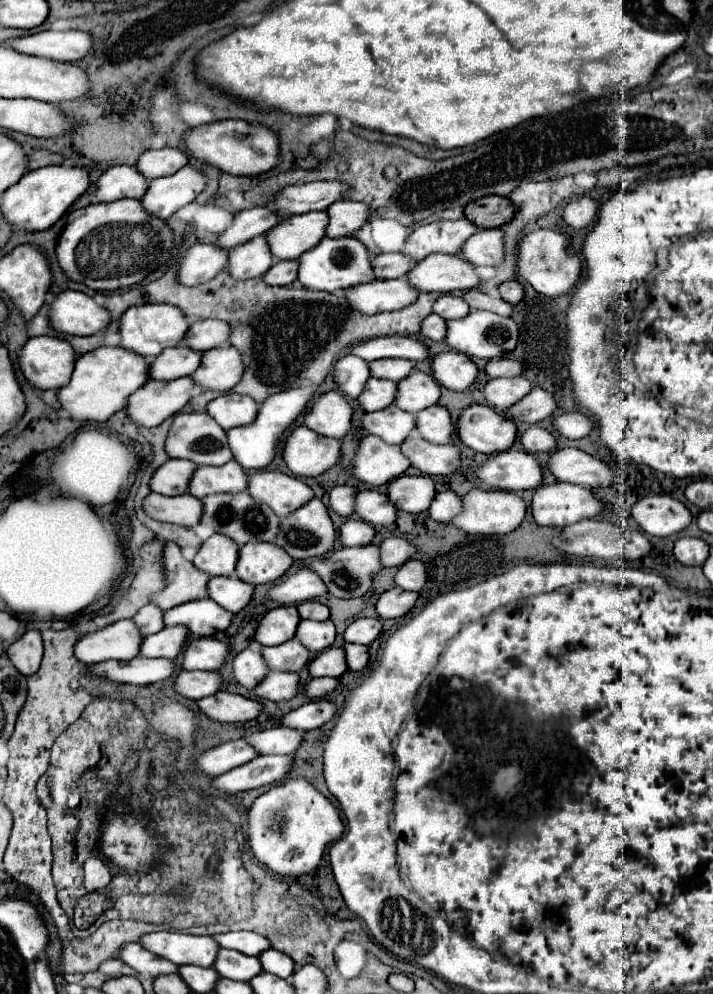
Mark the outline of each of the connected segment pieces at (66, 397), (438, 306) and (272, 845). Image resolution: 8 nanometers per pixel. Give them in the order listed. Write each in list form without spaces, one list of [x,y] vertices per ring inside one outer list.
[[[100,347],[76,359],[70,383],[56,391],[62,409],[76,421],[108,421],[116,411],[124,409],[124,399],[148,381],[148,361],[142,355],[124,351],[122,347]]]
[[[442,295],[440,299],[436,299],[432,311],[434,313],[436,311],[444,311],[444,313],[436,313],[436,315],[442,315],[448,321],[448,319],[462,319],[464,315],[468,315],[470,309],[466,307],[466,303],[460,297],[456,297],[456,295]]]
[[[304,777],[272,785],[248,809],[248,841],[254,857],[278,877],[296,879],[312,873],[330,843],[342,837],[344,825],[338,809]]]

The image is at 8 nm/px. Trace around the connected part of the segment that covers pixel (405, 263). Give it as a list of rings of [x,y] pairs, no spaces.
[[[388,253],[388,255],[378,255],[372,259],[372,269],[376,279],[398,279],[404,277],[408,267],[412,267],[412,259],[400,253]]]

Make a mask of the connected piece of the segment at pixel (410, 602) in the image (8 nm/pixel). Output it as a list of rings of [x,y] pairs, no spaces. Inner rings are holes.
[[[394,587],[394,589],[390,589],[390,591],[380,595],[380,599],[376,603],[376,613],[382,619],[402,617],[402,615],[406,615],[414,607],[416,599],[418,599],[418,593]]]

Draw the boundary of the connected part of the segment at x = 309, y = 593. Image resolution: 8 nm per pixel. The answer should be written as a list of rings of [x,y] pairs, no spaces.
[[[304,567],[298,573],[288,575],[278,585],[274,585],[268,591],[268,599],[276,601],[280,605],[298,605],[302,601],[316,599],[316,597],[322,597],[326,593],[328,591],[326,591],[324,583],[320,583],[318,575]]]

